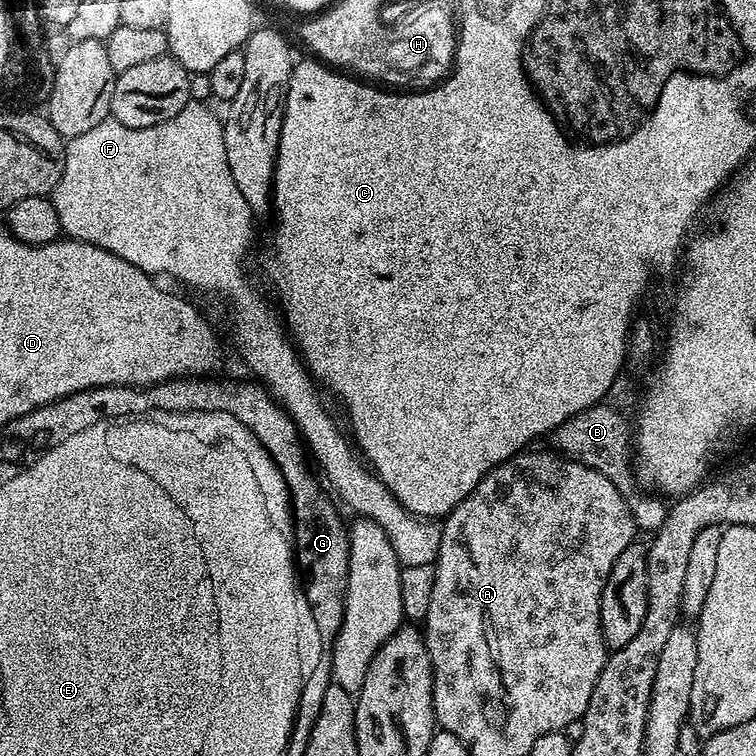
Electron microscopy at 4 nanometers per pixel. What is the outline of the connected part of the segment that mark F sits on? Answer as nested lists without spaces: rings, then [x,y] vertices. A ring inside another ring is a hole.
[[[190,102],[182,106],[174,118],[166,118],[166,122],[145,128],[122,126],[122,122],[109,118],[98,122],[94,130],[86,130],[86,134],[71,137],[64,150],[64,173],[50,194],[54,210],[58,210],[61,233],[67,239],[81,240],[102,250],[110,250],[110,254],[126,258],[130,266],[138,266],[138,270],[153,278],[173,276],[178,283],[188,288],[221,296],[232,311],[232,340],[241,358],[248,363],[249,370],[257,376],[253,377],[264,391],[292,419],[303,447],[308,447],[309,454],[324,471],[329,486],[336,491],[335,499],[356,512],[352,514],[357,517],[378,522],[378,526],[386,530],[386,538],[390,538],[390,546],[394,546],[394,554],[405,569],[435,565],[438,546],[442,546],[441,525],[435,519],[406,511],[402,502],[398,502],[386,485],[370,471],[349,437],[342,428],[340,433],[339,426],[324,409],[320,401],[321,389],[305,368],[277,309],[268,308],[267,302],[244,277],[244,259],[252,244],[254,213],[246,198],[242,198],[242,190],[238,190],[234,174],[230,174],[230,162],[226,162],[223,119],[219,115],[216,117],[208,107],[204,102]]]

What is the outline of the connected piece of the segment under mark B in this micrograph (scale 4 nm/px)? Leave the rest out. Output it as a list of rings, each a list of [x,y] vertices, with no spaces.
[[[601,402],[595,404],[593,408],[582,410],[578,414],[574,414],[562,426],[555,428],[550,434],[551,447],[555,449],[559,455],[568,457],[569,460],[576,460],[580,464],[590,466],[594,470],[598,470],[602,474],[606,474],[606,478],[610,478],[610,482],[614,482],[614,486],[619,492],[625,496],[628,501],[628,509],[632,512],[632,517],[636,523],[637,529],[641,533],[656,533],[663,524],[668,514],[669,505],[663,504],[660,500],[655,500],[652,496],[643,496],[642,493],[636,492],[638,487],[637,477],[634,475],[634,440],[630,435],[630,424],[624,421],[624,416],[616,408],[607,408],[607,403]]]

